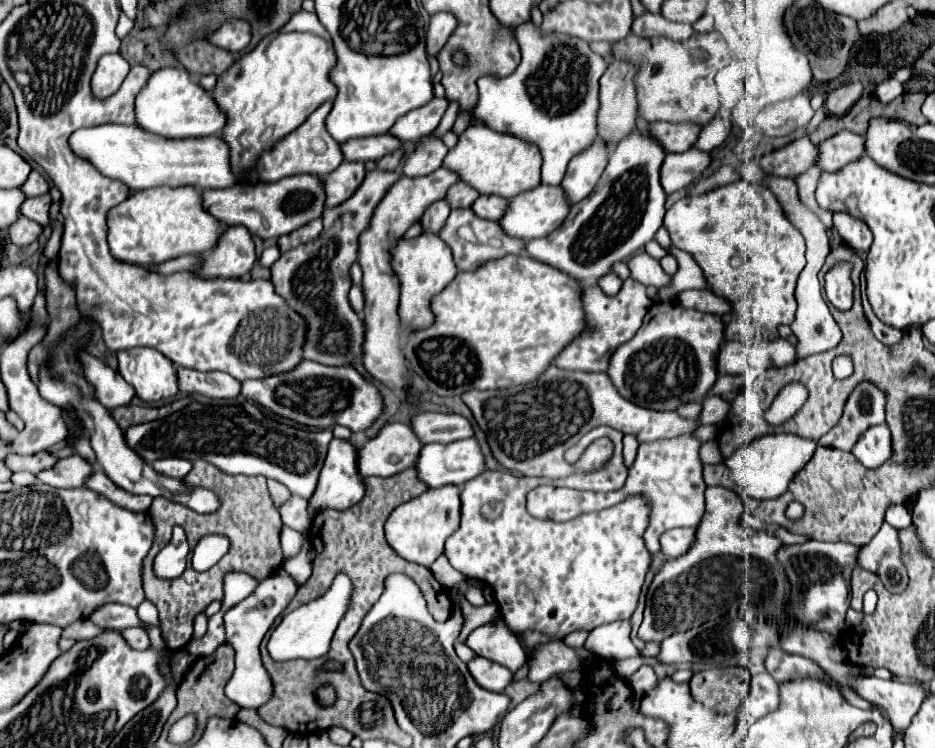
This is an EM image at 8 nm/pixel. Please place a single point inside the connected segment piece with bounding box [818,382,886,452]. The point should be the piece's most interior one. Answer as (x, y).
(865, 408)

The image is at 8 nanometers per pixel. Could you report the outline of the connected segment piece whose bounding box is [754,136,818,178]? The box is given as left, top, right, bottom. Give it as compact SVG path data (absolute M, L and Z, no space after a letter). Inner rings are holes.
M806 136L778 148L778 150L772 150L760 158L756 158L754 162L766 172L766 174L772 174L772 176L798 176L802 174L806 168L814 166L818 158L818 148L806 140Z

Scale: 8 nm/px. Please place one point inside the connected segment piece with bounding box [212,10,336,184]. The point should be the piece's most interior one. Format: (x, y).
(270, 91)

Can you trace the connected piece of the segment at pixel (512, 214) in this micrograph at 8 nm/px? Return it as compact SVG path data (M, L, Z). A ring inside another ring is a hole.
M538 184L538 188L532 188L530 192L520 192L518 196L514 196L514 200L508 200L506 214L502 216L502 220L498 220L498 224L508 236L528 242L532 238L548 236L552 230L556 230L564 222L568 210L570 206L560 186L554 188L548 184Z

